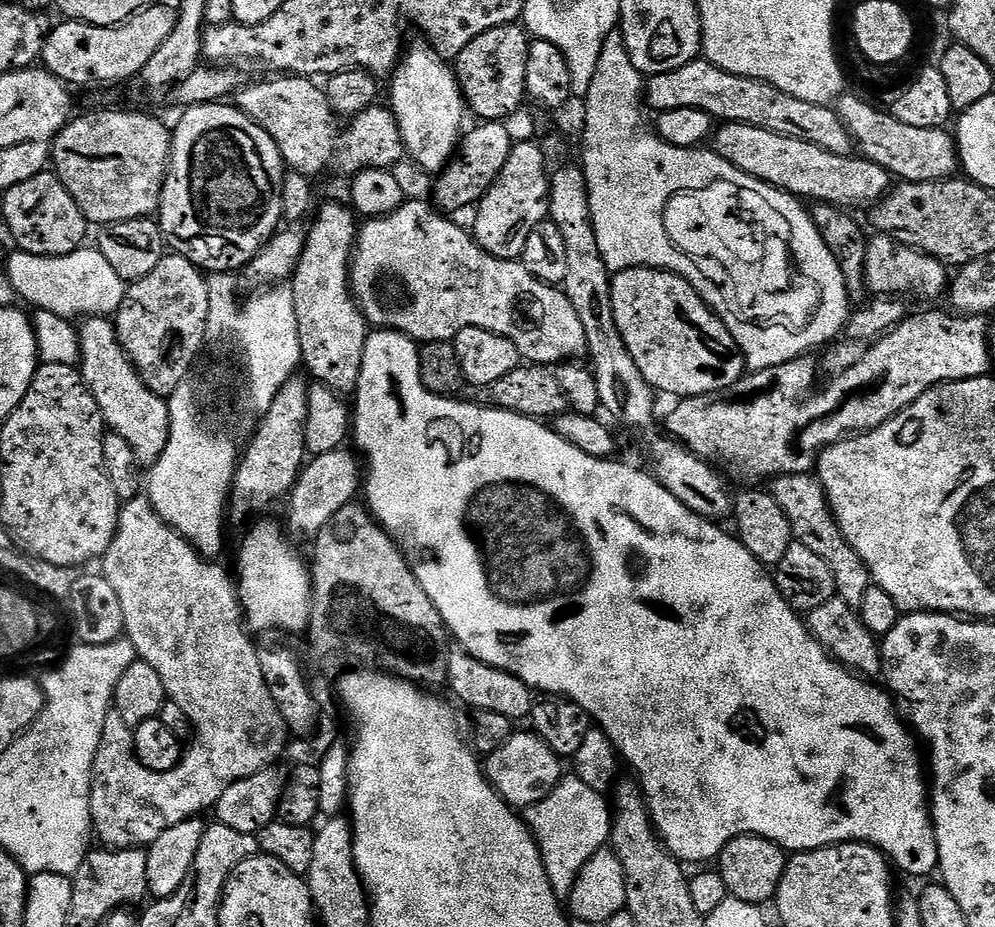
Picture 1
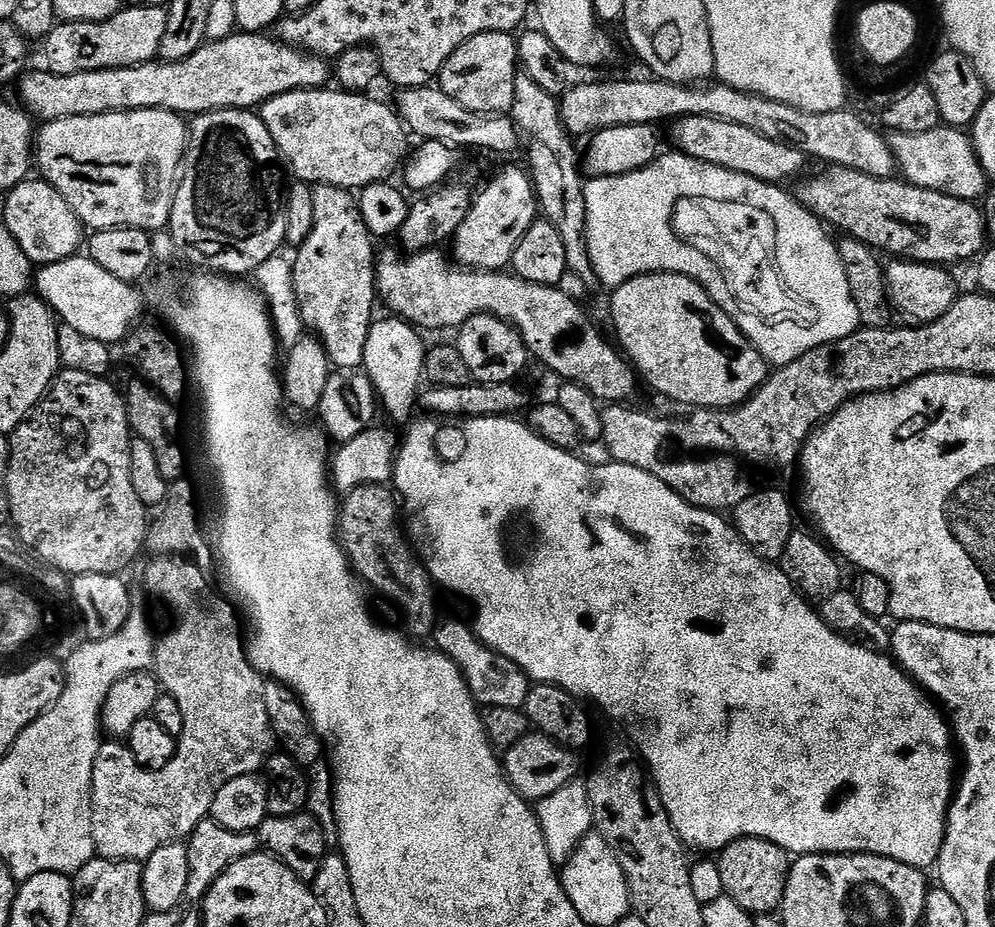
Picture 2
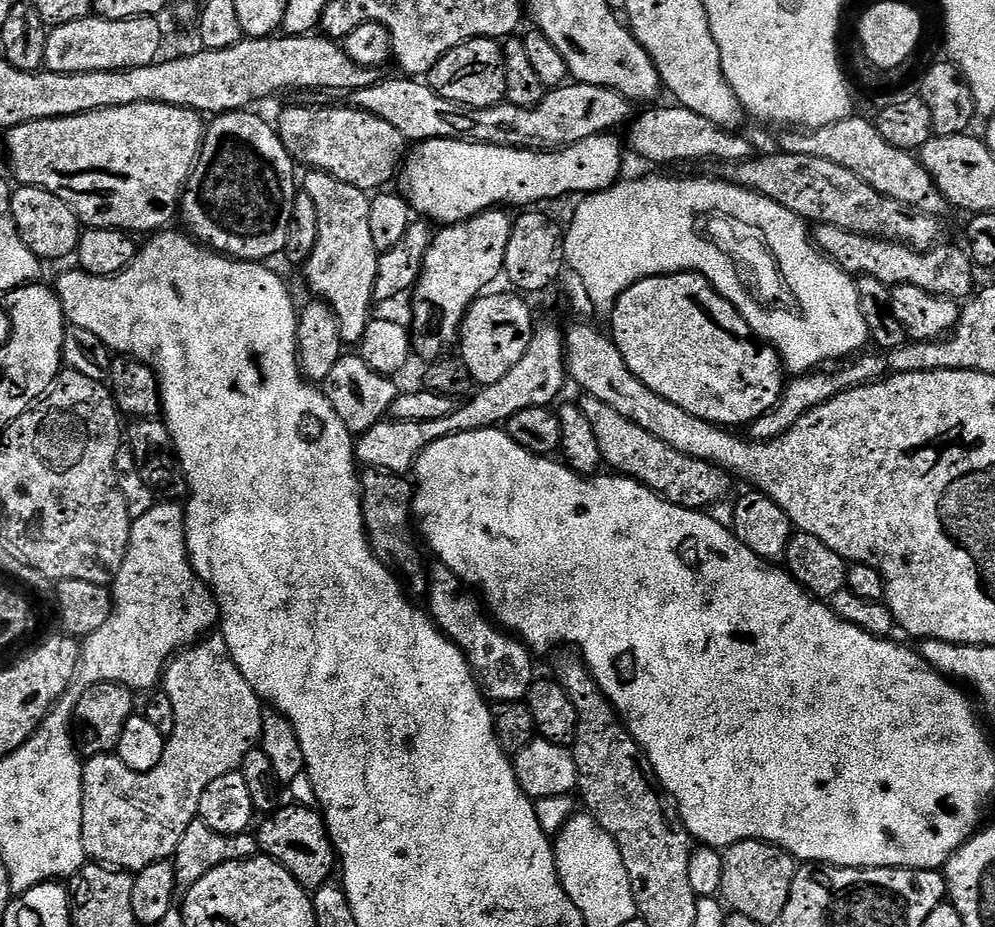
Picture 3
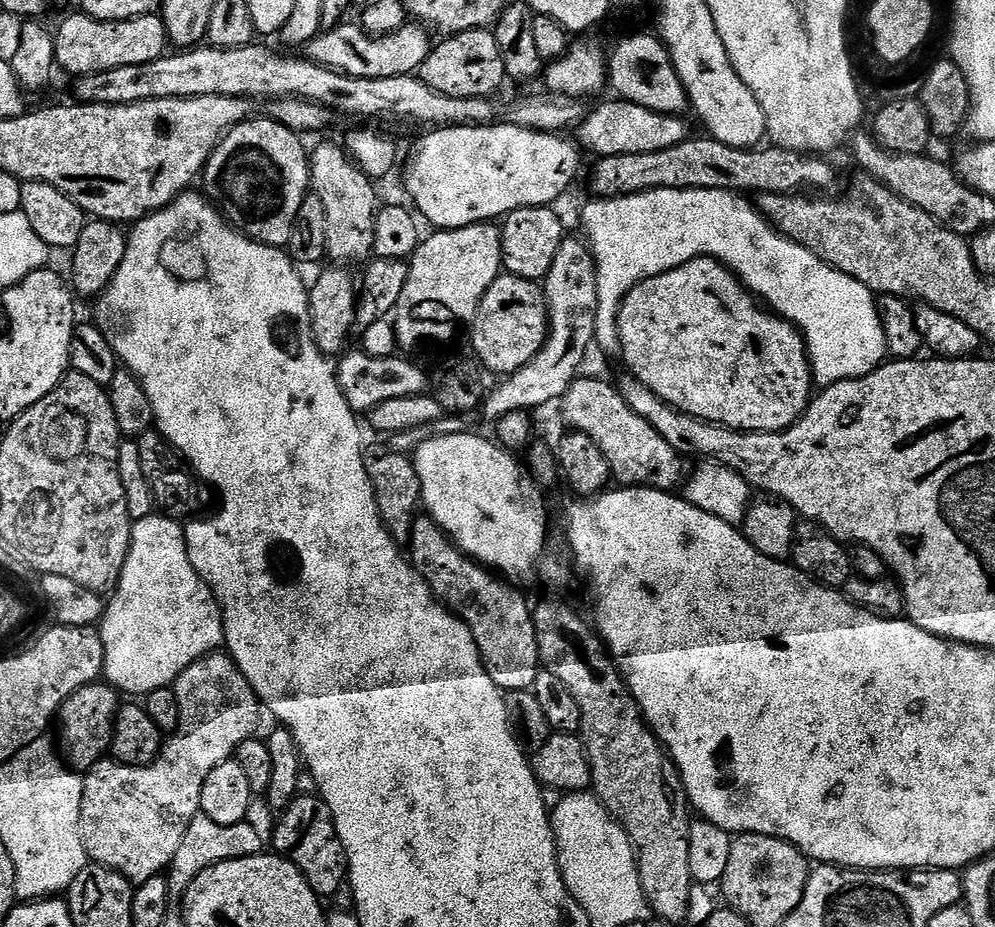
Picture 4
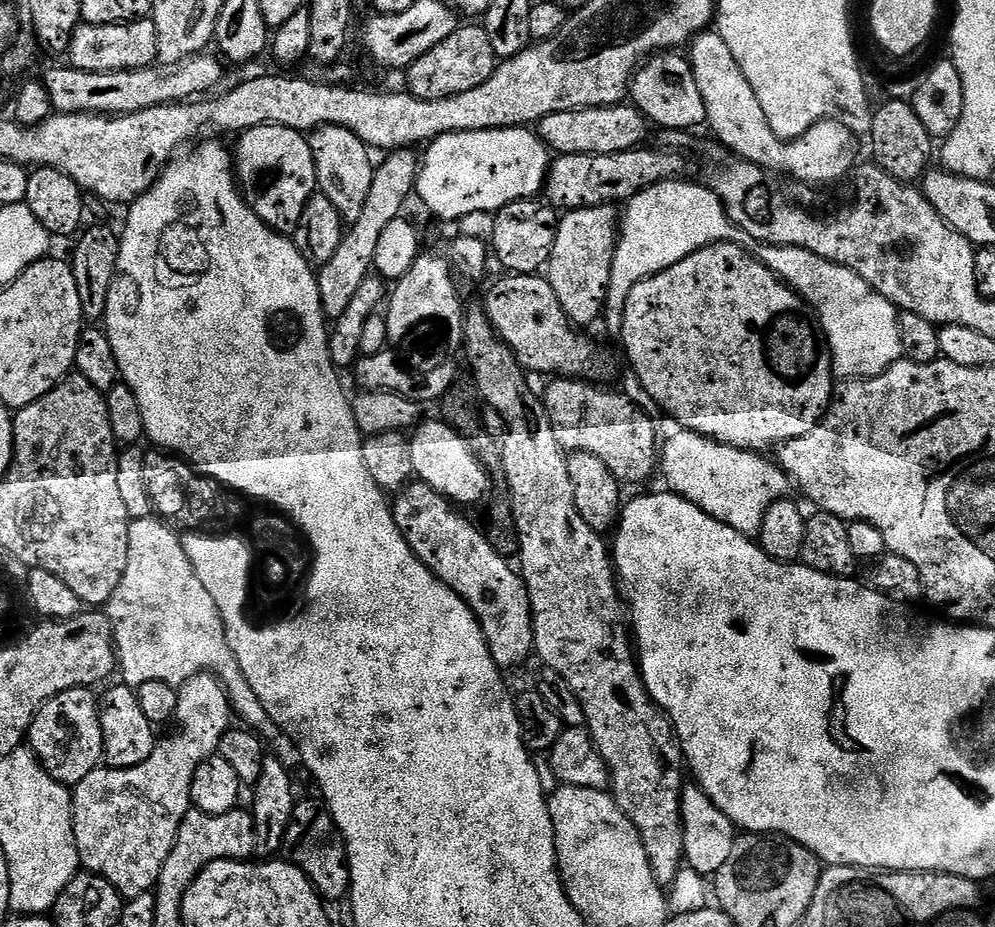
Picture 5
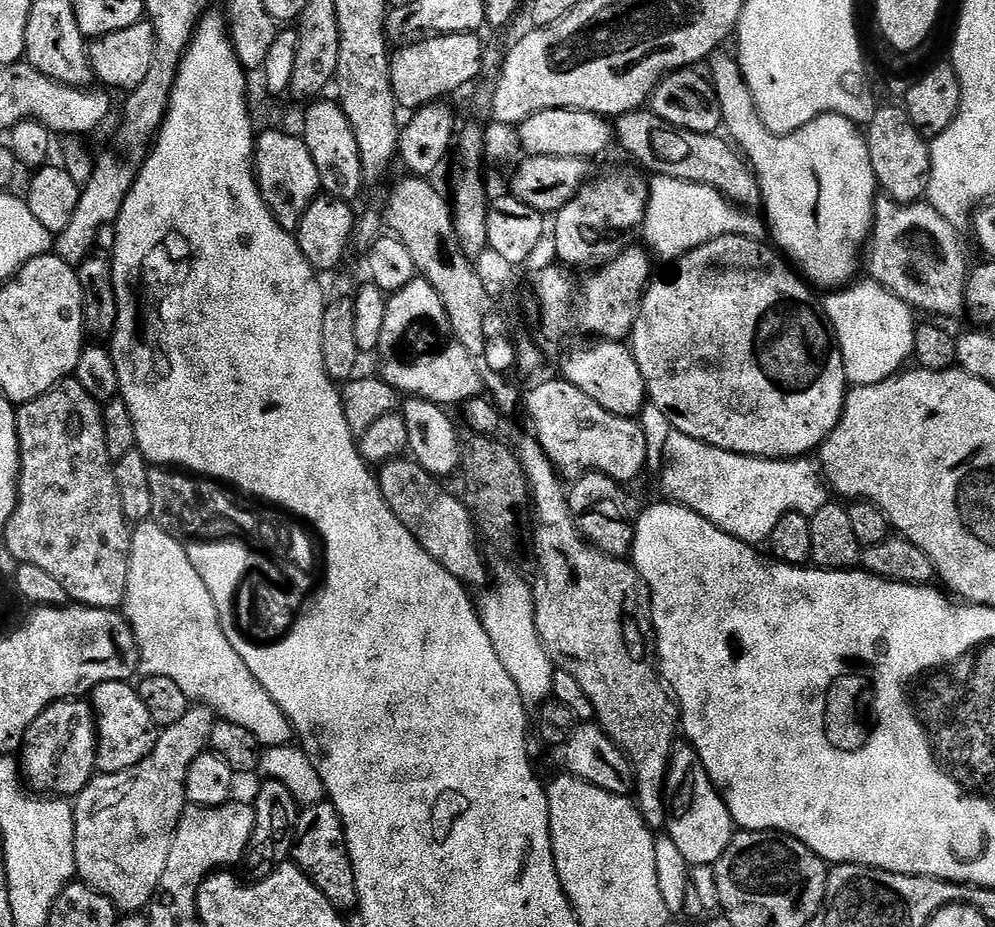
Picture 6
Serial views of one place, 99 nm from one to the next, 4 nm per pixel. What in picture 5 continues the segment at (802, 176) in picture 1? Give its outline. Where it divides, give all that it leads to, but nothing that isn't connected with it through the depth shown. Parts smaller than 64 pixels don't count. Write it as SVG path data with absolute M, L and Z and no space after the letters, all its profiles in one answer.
M628 102L613 104L611 108L580 108L577 112L559 112L543 116L538 122L540 140L553 153L610 154L639 148L648 136L649 121L639 108Z

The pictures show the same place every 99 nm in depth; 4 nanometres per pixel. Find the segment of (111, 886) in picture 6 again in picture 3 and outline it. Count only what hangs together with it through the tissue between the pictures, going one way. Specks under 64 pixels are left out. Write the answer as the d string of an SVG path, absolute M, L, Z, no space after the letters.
M212 634L207 638L183 649L178 655L174 656L165 667L165 673L162 677L162 688L173 703L175 712L175 726L172 735L167 737L164 745L164 757L154 770L149 772L135 772L130 770L120 761L120 757L115 754L105 754L103 756L88 756L84 766L84 793L82 794L82 840L84 842L84 855L89 861L119 868L125 872L133 874L140 872L146 866L150 866L159 860L166 860L175 857L178 842L182 842L182 834L186 834L186 826L194 823L200 815L200 803L202 794L206 794L206 786L214 782L214 778L222 778L222 774L230 774L237 771L240 764L250 754L250 750L261 743L260 735L262 734L262 722L266 711L260 696L246 682L240 667L232 661L232 655L228 653L228 647L224 641L223 635Z

